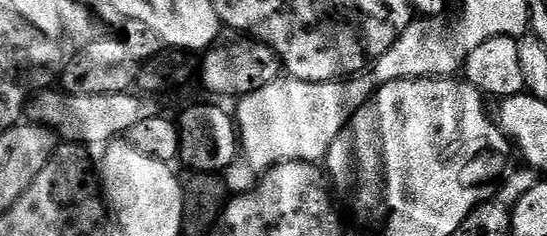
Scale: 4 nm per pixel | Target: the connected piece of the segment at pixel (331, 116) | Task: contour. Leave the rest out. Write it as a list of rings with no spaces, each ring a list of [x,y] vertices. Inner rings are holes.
[[[392,47],[380,57],[371,68],[356,76],[347,78],[345,81],[336,83],[313,83],[312,81],[300,81],[289,77],[279,77],[272,81],[272,85],[264,85],[264,89],[256,89],[256,93],[248,93],[237,100],[236,122],[238,125],[238,141],[240,150],[234,159],[233,165],[224,172],[224,187],[231,196],[243,195],[267,175],[270,170],[281,163],[313,163],[325,160],[326,154],[332,149],[332,141],[340,137],[343,129],[350,126],[350,119],[365,103],[371,102],[375,92],[385,84],[391,84],[396,80],[424,79],[424,78],[447,78],[444,71],[406,71],[406,75],[398,75],[394,71],[394,55]],[[309,95],[315,95],[314,111],[306,107],[303,111],[290,111],[298,103],[298,99],[306,99]]]

